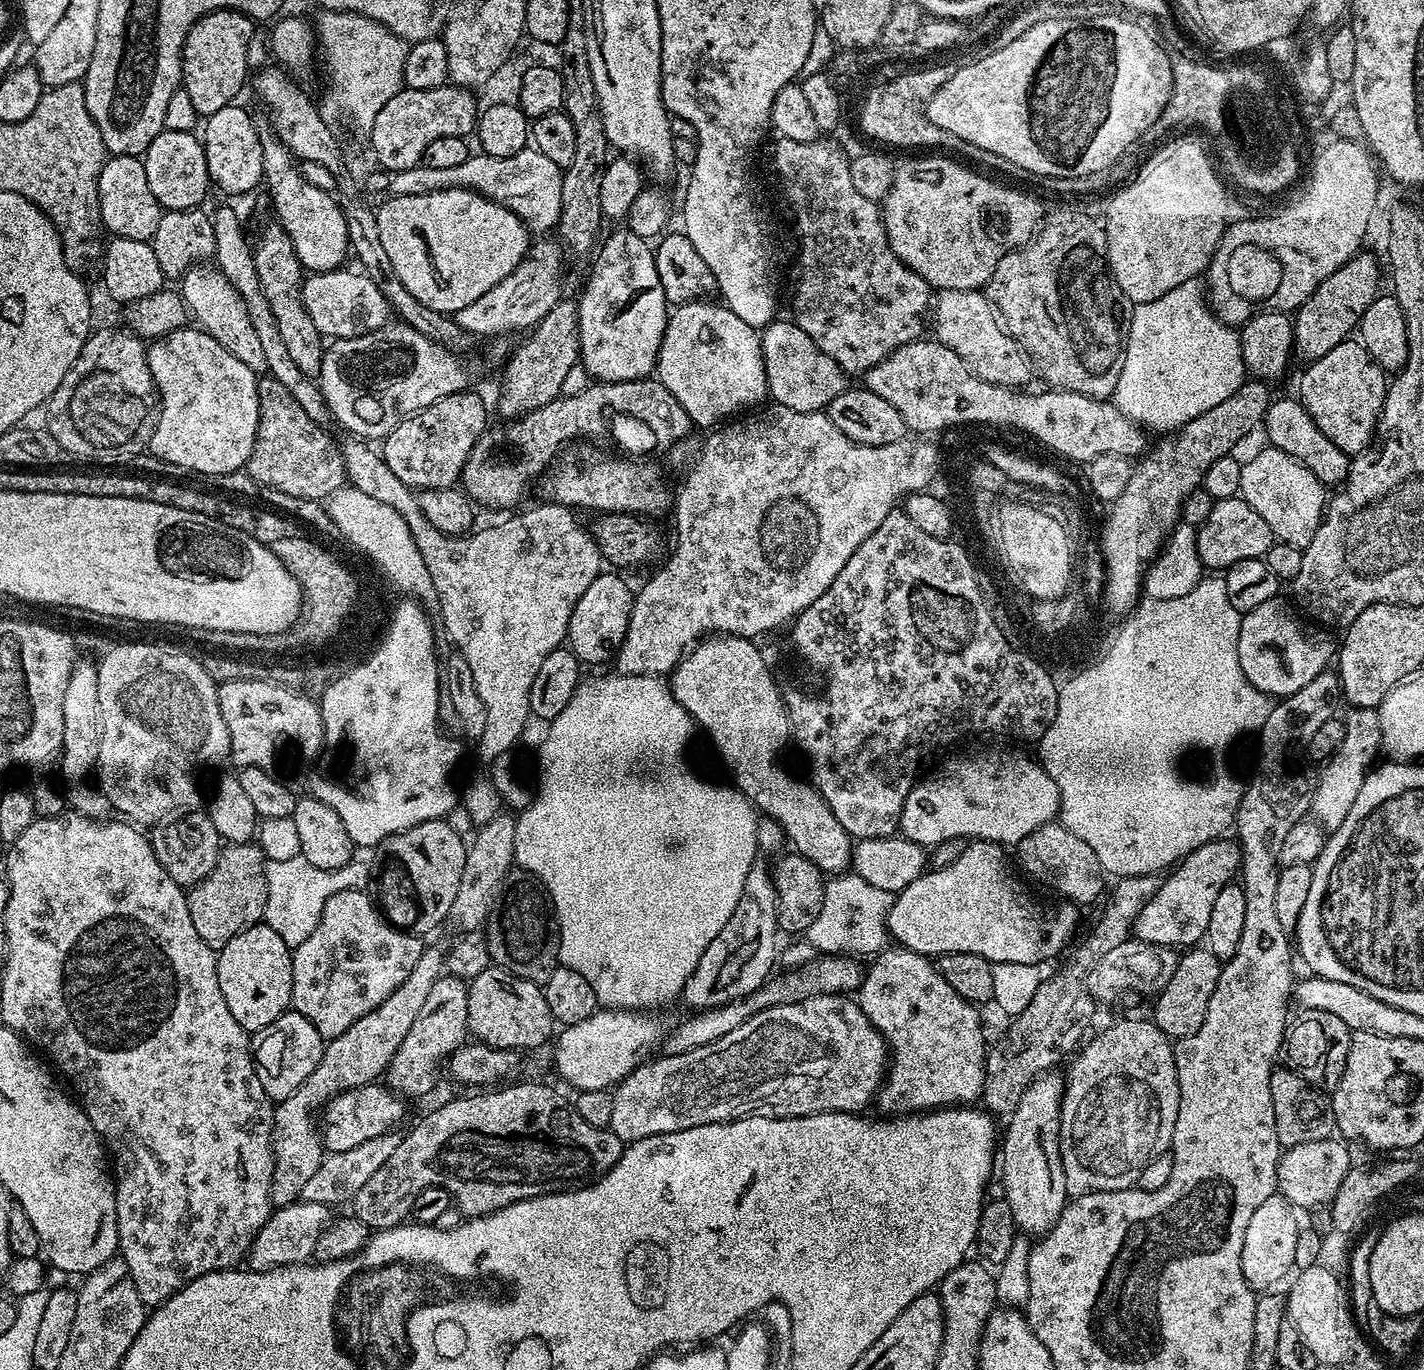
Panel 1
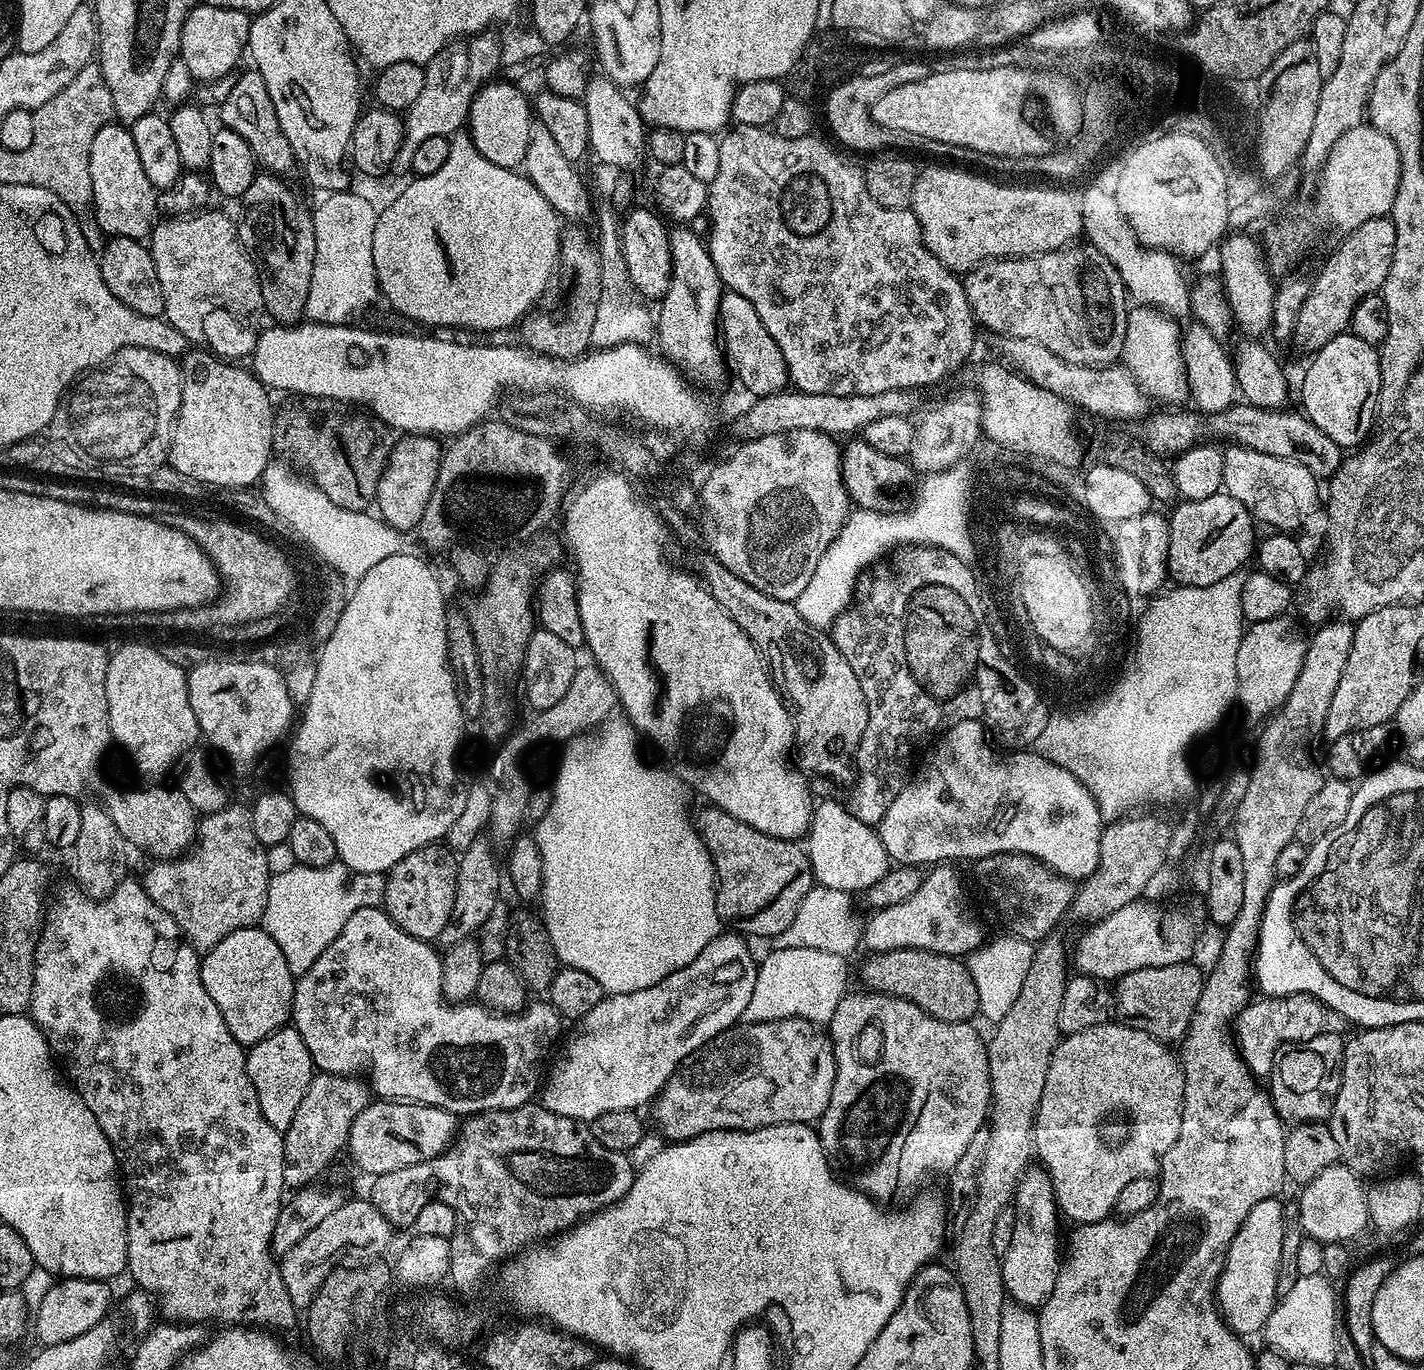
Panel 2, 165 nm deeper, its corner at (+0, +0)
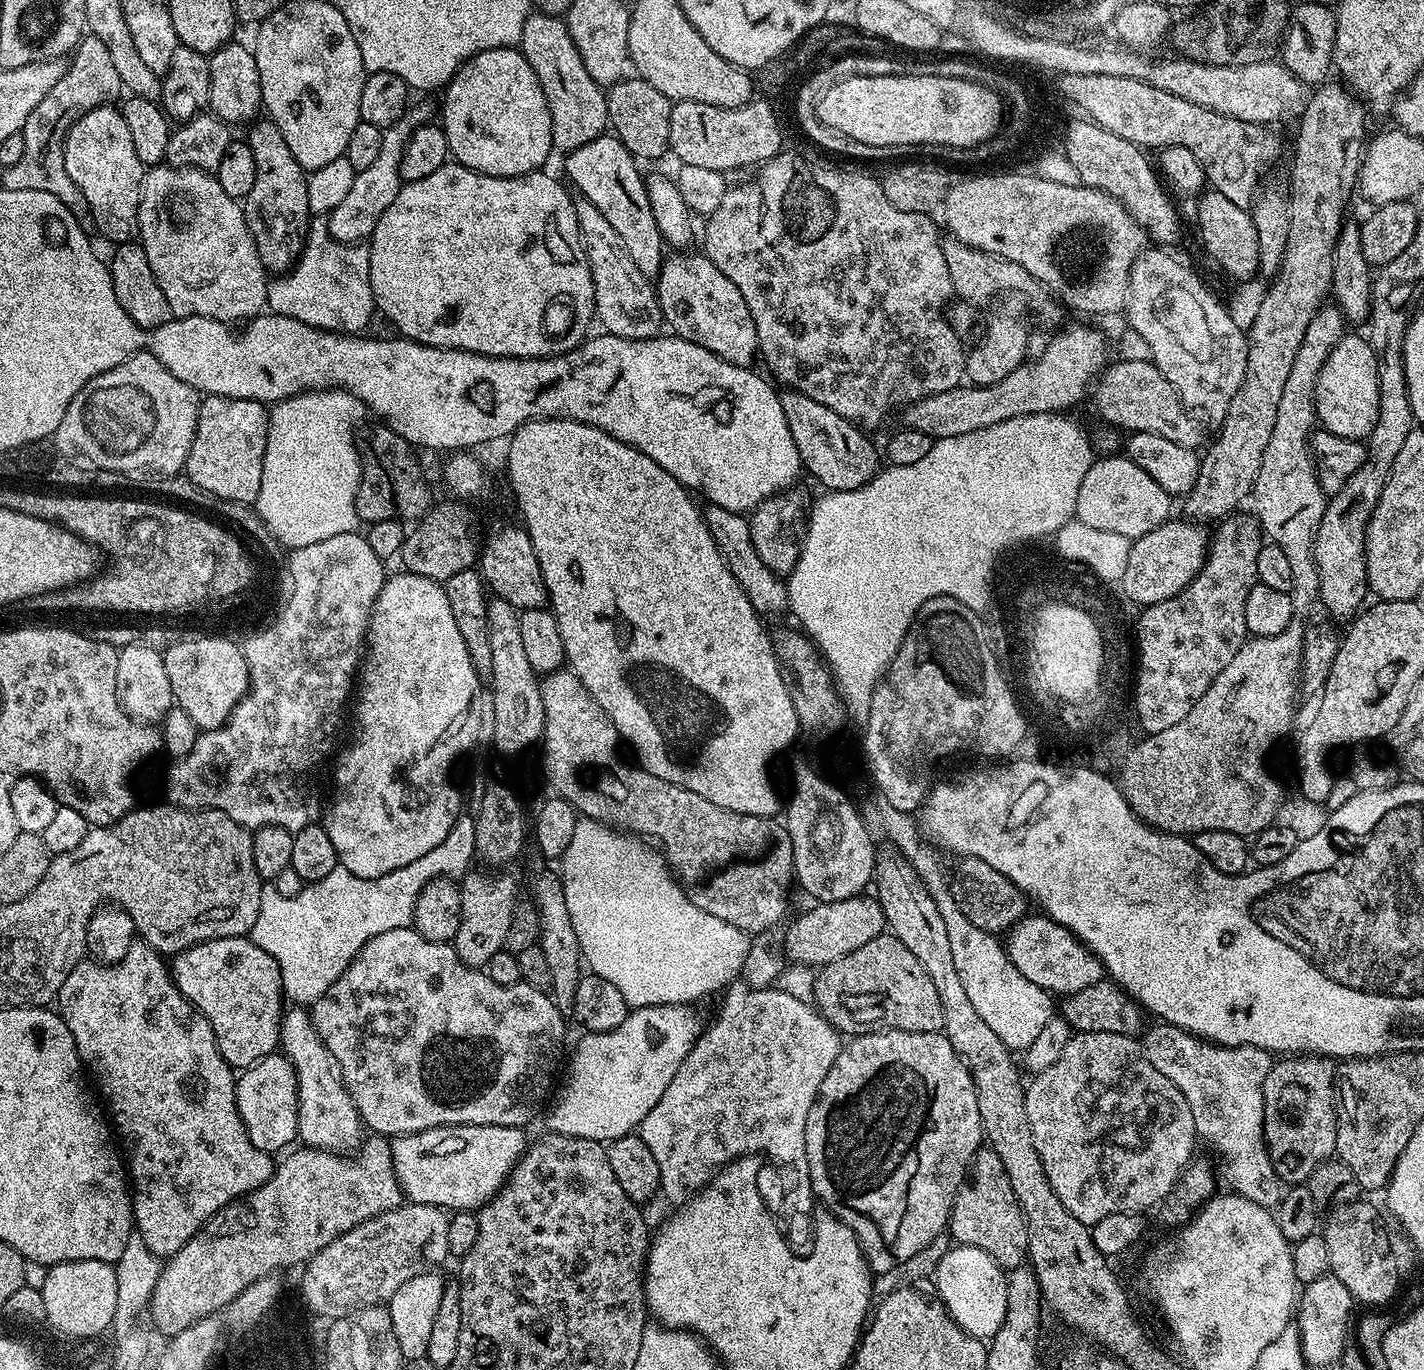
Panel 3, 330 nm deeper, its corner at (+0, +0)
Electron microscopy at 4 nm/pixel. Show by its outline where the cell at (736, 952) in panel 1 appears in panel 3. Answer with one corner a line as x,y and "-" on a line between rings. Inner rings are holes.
655,1004
654,1006
646,1006
645,1008
633,1008
628,1015
624,1017
620,1023
615,1024
613,1028
607,1028
605,1032
588,1032
576,1044
576,1049
572,1052
572,1061
568,1064
568,1073
564,1076
564,1085
560,1088
560,1093
551,1101
552,1109
548,1112
548,1129
549,1133
557,1132
563,1136
573,1136
574,1138
586,1138
587,1140
599,1140
601,1142
611,1142
622,1138
623,1136
631,1136
639,1129
641,1122
646,1118
646,1114
650,1114
650,1110
654,1110
654,1106
658,1106
658,1098
662,1098
662,1094
666,1090
666,1086
670,1086
670,1078
674,1078
674,1074
678,1074
678,1066
682,1066
682,1062
686,1058
686,1054
690,1054
690,1050
697,1036
702,1030
702,1020
696,1017
695,1007
689,1004

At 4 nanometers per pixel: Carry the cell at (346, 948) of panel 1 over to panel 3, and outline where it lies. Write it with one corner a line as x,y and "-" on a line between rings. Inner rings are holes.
411,926
386,930
374,938
365,940
358,954
338,978
338,982
334,982
324,996
311,1004
310,1015
314,1030
318,1030
326,1050
334,1058
336,1070
340,1073
344,1085
348,1087
354,1106
360,1112
363,1127
369,1133
385,1138
414,1134
447,1124
493,1124
511,1128
528,1126
532,1115
539,1110
540,1103
549,1099
548,1087
552,1084
556,1047
564,1036
564,1024
560,1021
563,1020
562,1013
556,1009
556,1001
547,991
523,982
514,986
498,986
488,977
487,971
466,967
451,943
439,944
422,938

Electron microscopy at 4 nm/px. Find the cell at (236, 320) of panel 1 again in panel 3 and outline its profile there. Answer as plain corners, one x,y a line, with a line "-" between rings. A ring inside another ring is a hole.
167,163
149,167
144,173
144,181
140,187
140,205
138,206
136,223
138,225
138,243
146,250
146,262
150,262
150,270
154,274
158,286
162,286
162,294
166,294
166,302
170,302
173,317
205,316
206,318
214,318
225,322
236,322
232,320
247,322
265,311
268,303
267,290
270,280
262,266
262,258
258,258
254,238
246,226
241,201
230,198
230,194
226,194
226,190
222,190
222,186
213,173
203,172
201,168
173,168

